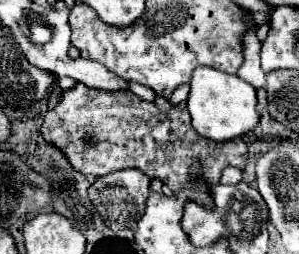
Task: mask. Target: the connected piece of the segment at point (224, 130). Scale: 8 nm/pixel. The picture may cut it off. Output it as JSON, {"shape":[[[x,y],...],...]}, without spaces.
{"shape":[[[198,67],[190,81],[188,111],[192,115],[192,127],[200,137],[224,143],[242,137],[256,129],[260,115],[256,111],[256,89],[242,81],[238,75],[228,75],[212,67]]]}

